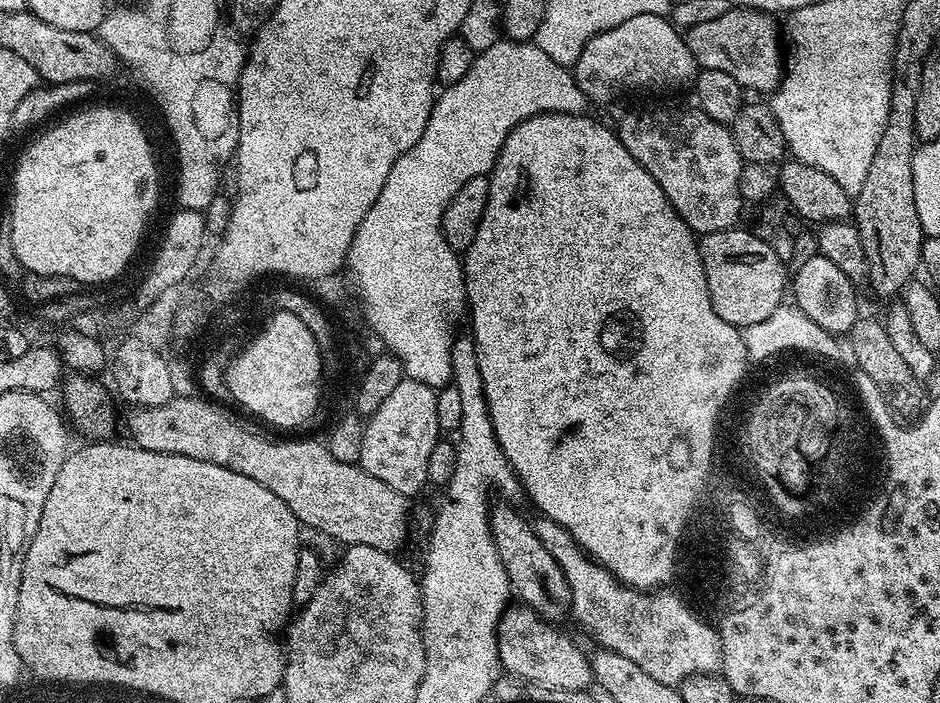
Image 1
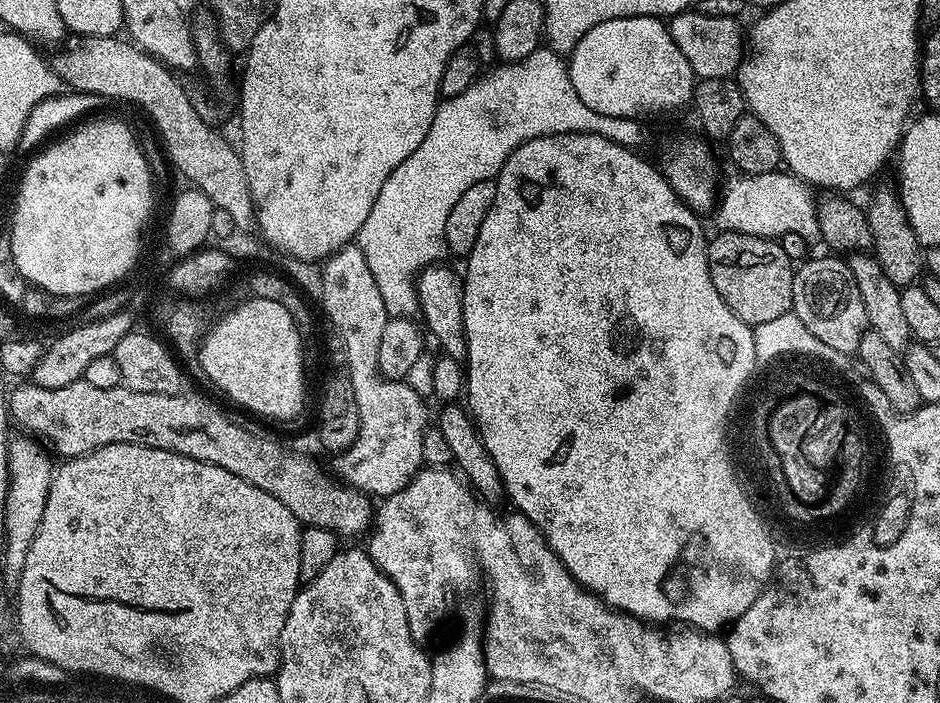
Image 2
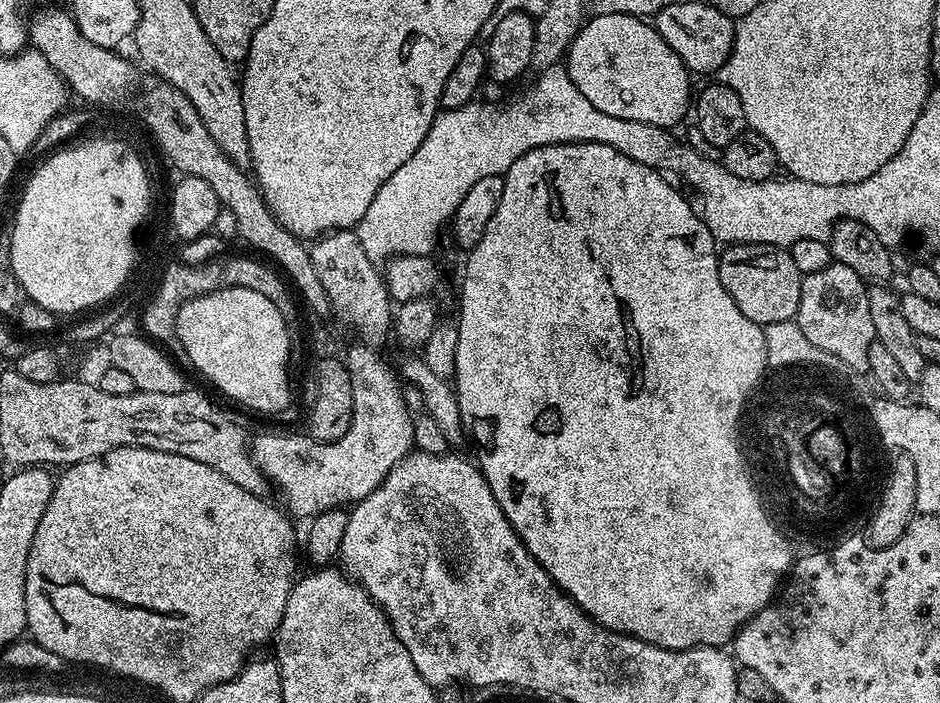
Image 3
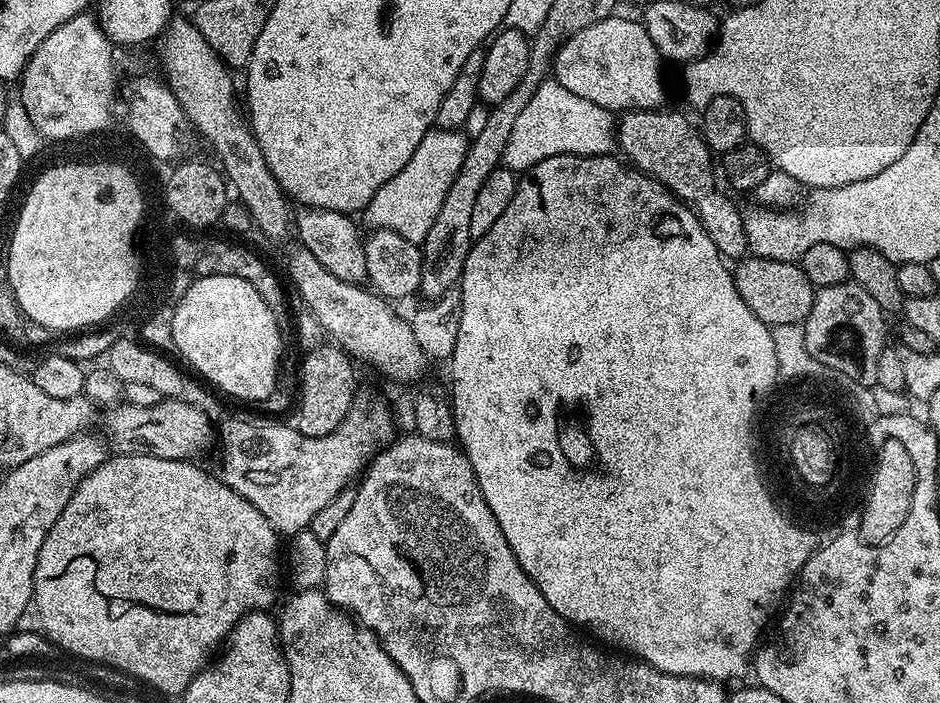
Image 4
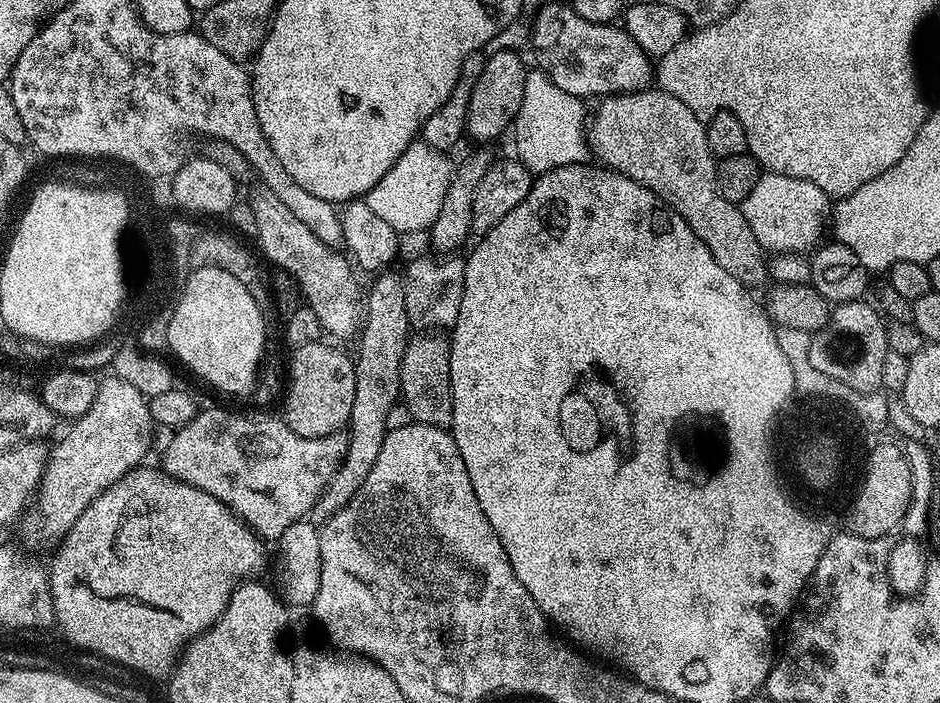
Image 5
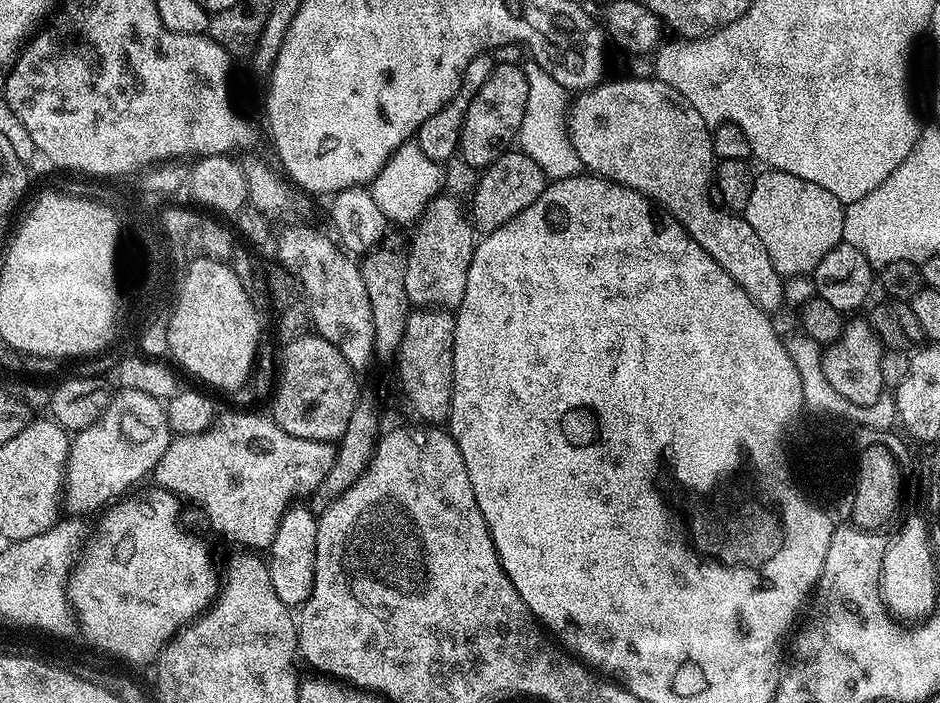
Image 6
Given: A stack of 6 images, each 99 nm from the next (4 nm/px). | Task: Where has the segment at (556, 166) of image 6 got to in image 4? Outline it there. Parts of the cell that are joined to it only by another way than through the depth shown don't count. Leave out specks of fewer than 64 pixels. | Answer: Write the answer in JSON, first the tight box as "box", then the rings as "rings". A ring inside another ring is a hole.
{"box":[503,78,618,174],"rings":[[[549,78],[534,90],[534,98],[526,102],[526,110],[518,114],[518,122],[514,122],[514,130],[510,130],[510,140],[504,150],[503,163],[517,174],[523,174],[546,158],[554,158],[562,154],[575,156],[611,156],[617,151],[616,126],[618,120],[613,113],[602,106],[594,106],[594,102],[586,102],[586,98],[578,98],[566,86],[562,86],[554,78]]]}

